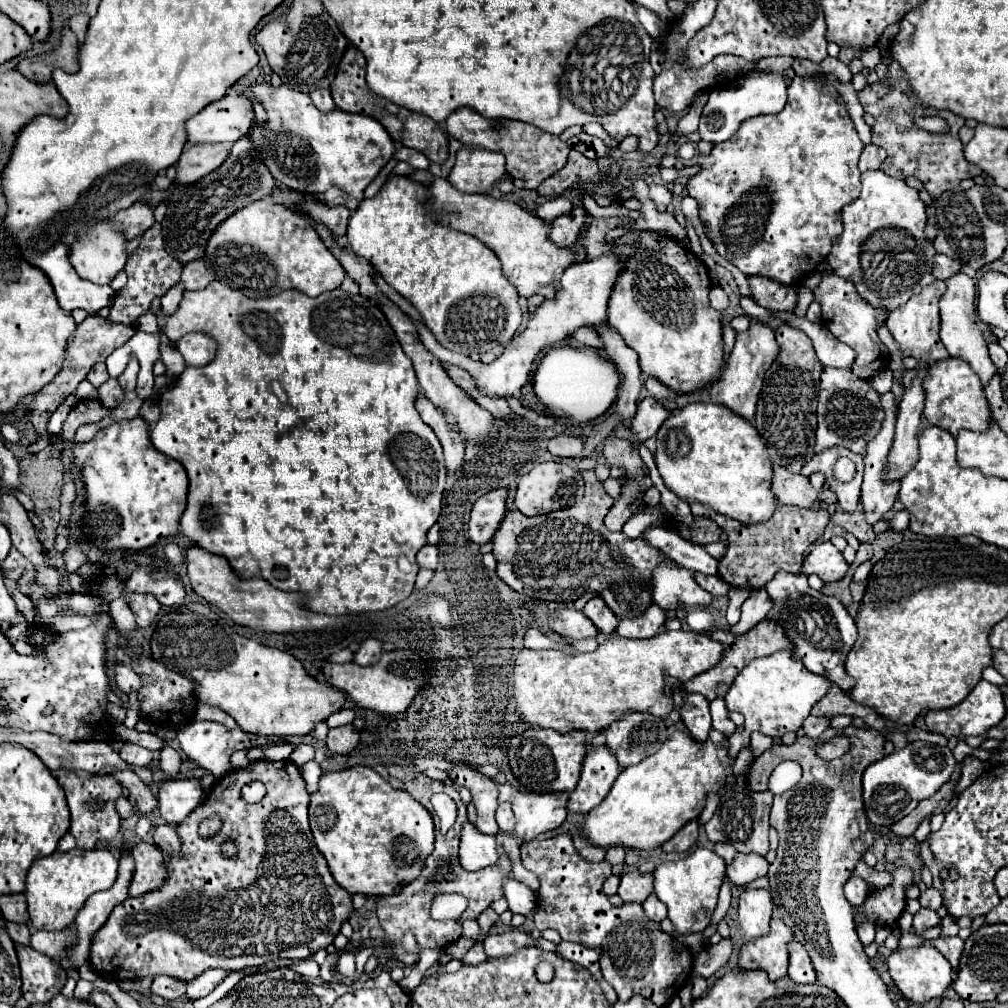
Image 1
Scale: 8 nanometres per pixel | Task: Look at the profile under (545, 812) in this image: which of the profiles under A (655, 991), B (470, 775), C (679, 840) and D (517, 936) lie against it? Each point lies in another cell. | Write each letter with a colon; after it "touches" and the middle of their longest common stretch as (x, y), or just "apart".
A: touches (529, 842)
B: touches (498, 792)
C: apart
D: apart

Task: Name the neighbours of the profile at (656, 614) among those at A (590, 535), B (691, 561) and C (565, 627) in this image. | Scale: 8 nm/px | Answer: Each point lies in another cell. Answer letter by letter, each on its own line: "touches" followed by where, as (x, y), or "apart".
A: touches (637, 614)
B: apart
C: apart

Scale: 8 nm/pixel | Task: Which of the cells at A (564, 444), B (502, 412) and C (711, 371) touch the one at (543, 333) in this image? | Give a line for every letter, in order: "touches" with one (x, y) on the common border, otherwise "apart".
A: apart
B: touches (492, 395)
C: touches (618, 273)

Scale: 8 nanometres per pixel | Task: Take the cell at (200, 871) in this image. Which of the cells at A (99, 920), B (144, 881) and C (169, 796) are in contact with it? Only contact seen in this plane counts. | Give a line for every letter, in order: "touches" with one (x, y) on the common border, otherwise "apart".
A: touches (102, 927)
B: touches (154, 889)
C: touches (188, 815)

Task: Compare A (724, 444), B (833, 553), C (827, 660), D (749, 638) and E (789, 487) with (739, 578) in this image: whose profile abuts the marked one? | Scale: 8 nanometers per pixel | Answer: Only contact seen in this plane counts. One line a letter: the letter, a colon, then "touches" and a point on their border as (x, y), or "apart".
A: touches (729, 516)
B: touches (805, 554)
C: touches (779, 570)
D: apart
E: touches (794, 505)

